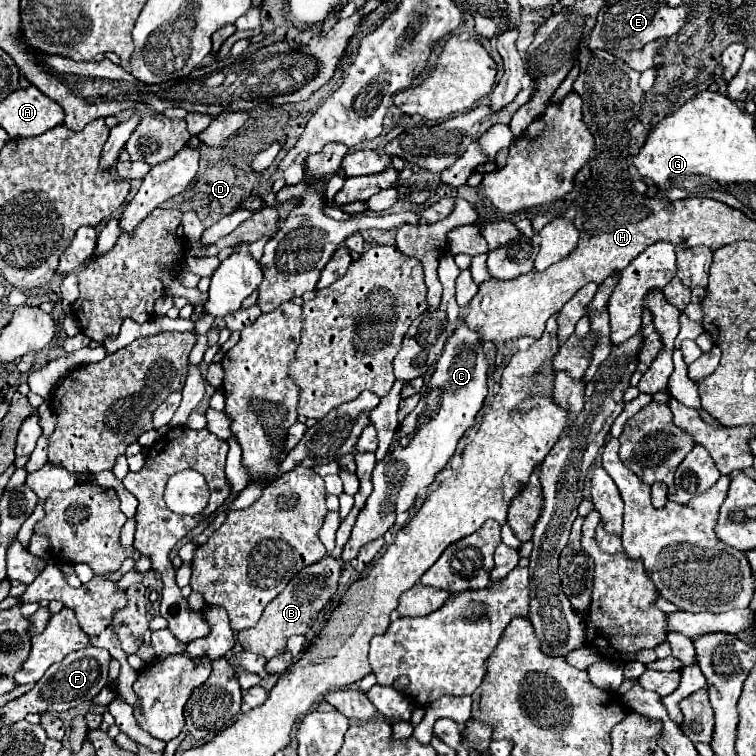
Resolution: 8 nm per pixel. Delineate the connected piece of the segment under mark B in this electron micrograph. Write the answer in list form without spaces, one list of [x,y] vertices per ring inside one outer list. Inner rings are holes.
[[[326,555],[320,563],[304,567],[288,585],[286,589],[264,609],[260,621],[238,633],[238,641],[246,651],[260,653],[266,659],[272,659],[276,653],[284,651],[284,645],[290,635],[306,635],[314,623],[314,619],[320,615],[320,611],[328,605],[330,597],[338,589],[340,579],[340,561]]]

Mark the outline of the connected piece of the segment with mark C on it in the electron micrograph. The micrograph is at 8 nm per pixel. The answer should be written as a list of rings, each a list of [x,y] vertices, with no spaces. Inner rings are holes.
[[[456,327],[446,341],[444,353],[426,385],[426,391],[416,409],[398,425],[394,441],[382,463],[374,467],[374,491],[370,493],[364,509],[360,511],[352,535],[342,551],[342,561],[352,561],[360,547],[368,541],[382,537],[396,521],[396,515],[408,511],[420,489],[426,489],[438,471],[446,467],[456,451],[460,437],[474,423],[476,413],[488,395],[488,359],[482,349],[480,333],[468,327]],[[426,419],[426,421],[422,421]]]

